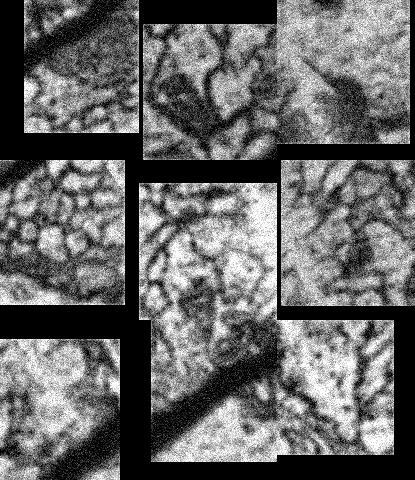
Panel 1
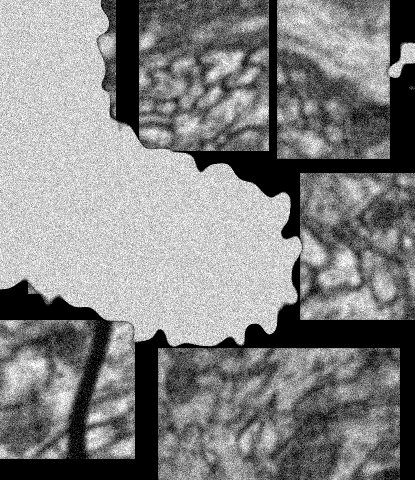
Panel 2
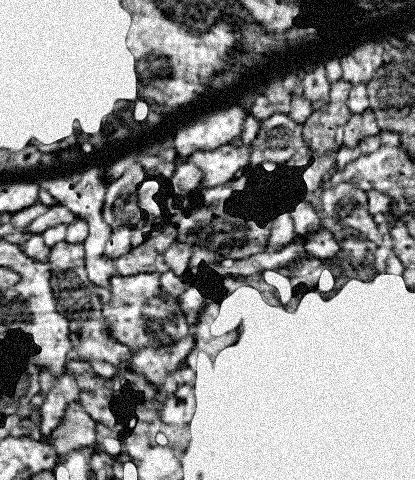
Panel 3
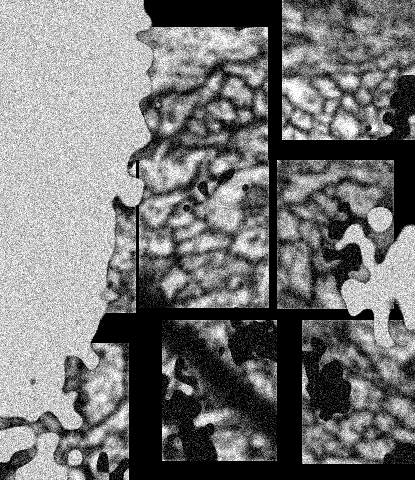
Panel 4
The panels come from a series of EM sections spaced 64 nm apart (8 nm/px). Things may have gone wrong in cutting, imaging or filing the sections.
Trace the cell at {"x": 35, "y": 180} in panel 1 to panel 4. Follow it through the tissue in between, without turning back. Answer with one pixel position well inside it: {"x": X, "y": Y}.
{"x": 323, "y": 444}

